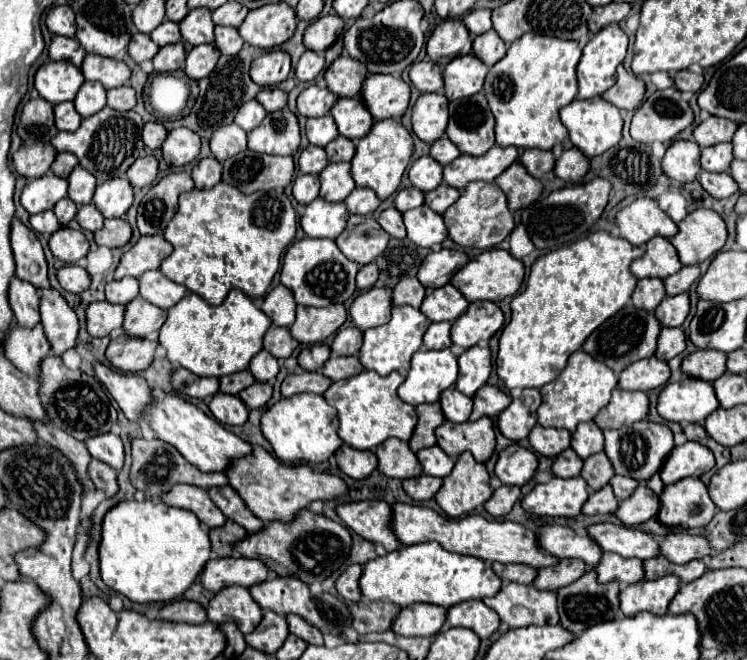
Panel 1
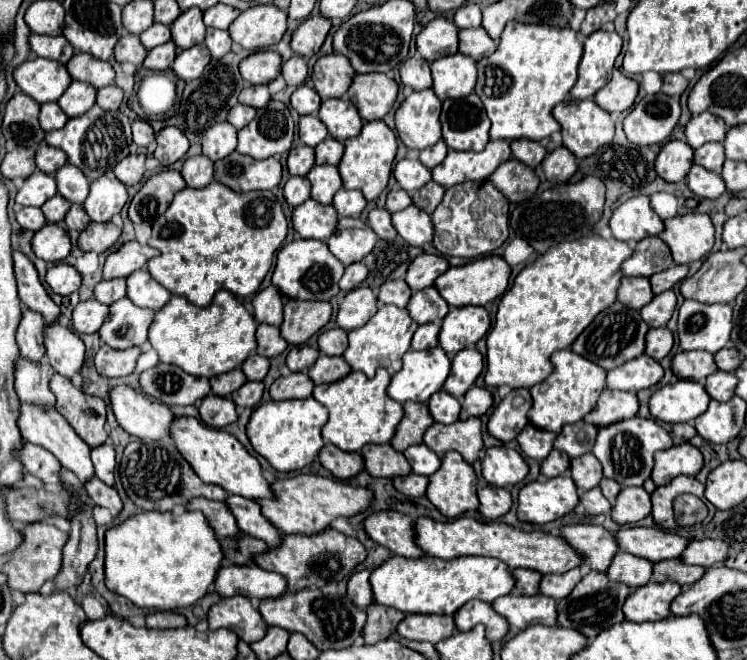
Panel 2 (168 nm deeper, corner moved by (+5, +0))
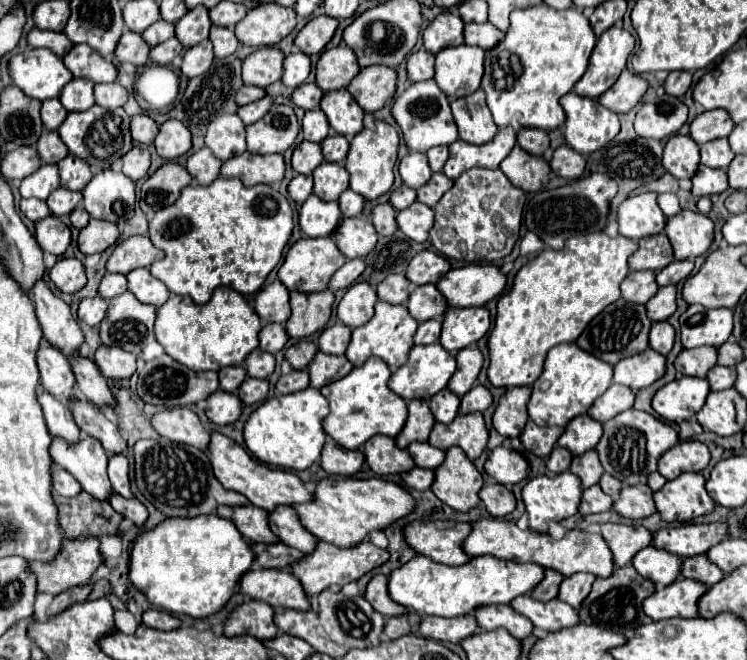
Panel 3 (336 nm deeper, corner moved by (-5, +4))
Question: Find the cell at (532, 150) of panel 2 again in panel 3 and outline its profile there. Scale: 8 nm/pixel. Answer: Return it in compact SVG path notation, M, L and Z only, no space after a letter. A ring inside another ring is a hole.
M520 128L516 138L518 138L520 148L524 148L526 152L536 154L536 156L544 154L544 150L550 146L546 130L540 130L540 128Z

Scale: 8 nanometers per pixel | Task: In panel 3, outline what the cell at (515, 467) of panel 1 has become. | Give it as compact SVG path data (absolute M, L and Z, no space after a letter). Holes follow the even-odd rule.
M498 446L490 452L484 470L488 476L492 476L498 484L518 484L528 476L528 462L522 454L512 450L510 446Z

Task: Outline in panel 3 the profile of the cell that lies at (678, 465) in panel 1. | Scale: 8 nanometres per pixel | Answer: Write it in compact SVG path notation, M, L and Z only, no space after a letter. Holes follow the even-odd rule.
M684 440L666 450L658 460L658 472L666 480L674 480L684 472L702 472L710 462L708 448L698 440Z

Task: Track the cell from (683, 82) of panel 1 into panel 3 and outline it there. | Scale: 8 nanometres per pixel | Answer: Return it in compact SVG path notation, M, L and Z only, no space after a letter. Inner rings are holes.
M670 72L668 78L664 80L664 90L666 90L666 94L680 98L686 94L690 84L692 84L690 72Z

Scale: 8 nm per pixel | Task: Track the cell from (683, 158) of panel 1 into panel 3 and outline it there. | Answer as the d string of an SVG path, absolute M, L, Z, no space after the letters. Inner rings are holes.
M672 136L664 146L662 164L674 178L692 178L700 164L698 144L690 136Z

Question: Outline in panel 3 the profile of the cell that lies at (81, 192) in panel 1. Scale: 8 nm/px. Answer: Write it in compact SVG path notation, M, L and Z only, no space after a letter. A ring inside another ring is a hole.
M66 156L64 160L58 162L60 168L60 184L68 190L84 190L84 186L92 180L92 172L90 166L86 164L86 160L78 160L76 156Z

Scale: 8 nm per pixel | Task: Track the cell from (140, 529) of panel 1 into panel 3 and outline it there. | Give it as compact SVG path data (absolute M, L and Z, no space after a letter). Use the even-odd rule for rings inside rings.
M216 514L168 518L136 538L130 552L130 580L154 604L172 614L206 618L220 612L240 578L252 568L254 552L232 520Z

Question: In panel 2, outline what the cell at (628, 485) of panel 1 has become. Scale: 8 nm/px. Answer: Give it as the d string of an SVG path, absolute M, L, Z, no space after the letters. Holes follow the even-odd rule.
M602 478L602 482L600 482L600 490L602 490L602 494L604 494L610 502L614 502L614 500L616 500L616 496L618 496L618 492L622 490L622 486L620 486L620 484L616 484L616 480Z

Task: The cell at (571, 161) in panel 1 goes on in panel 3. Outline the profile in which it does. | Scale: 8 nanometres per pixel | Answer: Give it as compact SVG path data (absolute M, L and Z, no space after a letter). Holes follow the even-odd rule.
M560 146L560 148L556 148L554 150L554 156L552 156L552 160L550 160L550 168L558 174L558 176L562 176L562 178L566 178L566 180L576 180L576 178L580 178L582 176L582 172L584 172L584 164L586 164L586 160L584 160L584 156L580 156L578 152L574 152L570 146Z

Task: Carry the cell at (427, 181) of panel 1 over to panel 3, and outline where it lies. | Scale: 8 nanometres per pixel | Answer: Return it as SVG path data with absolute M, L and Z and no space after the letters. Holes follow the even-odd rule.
M410 152L406 154L402 160L400 160L400 166L398 166L398 172L402 176L402 182L410 188L420 188L424 186L430 176L432 176L432 170L428 166L428 158L426 154L416 154L416 152Z

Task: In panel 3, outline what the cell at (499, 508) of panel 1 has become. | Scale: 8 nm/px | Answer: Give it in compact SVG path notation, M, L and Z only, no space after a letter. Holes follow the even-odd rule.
M490 482L480 490L480 500L484 502L486 510L494 518L502 518L502 516L514 512L514 508L516 508L516 498L514 498L512 490L502 484L496 484L496 482L494 484Z

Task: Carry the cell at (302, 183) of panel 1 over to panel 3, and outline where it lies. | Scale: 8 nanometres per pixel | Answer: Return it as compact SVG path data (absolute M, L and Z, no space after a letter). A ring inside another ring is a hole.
M294 176L292 182L288 184L288 194L294 202L302 204L310 194L312 194L312 176Z

